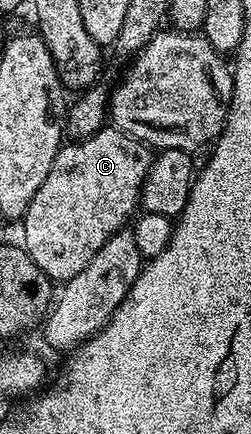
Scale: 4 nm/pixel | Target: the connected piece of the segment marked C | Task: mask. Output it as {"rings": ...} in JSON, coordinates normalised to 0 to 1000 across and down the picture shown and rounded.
{"rings":[[[418,290],[339,323],[271,327],[243,339],[215,364],[215,382],[199,382],[199,401],[183,401],[183,419],[167,419],[167,429],[151,429],[151,447],[120,456],[120,475],[88,509],[88,569],[195,645],[251,650],[343,622],[359,594],[422,567],[458,535],[506,518],[494,514],[558,479],[558,440],[610,366],[614,350],[594,334],[506,313],[458,290]]]}

